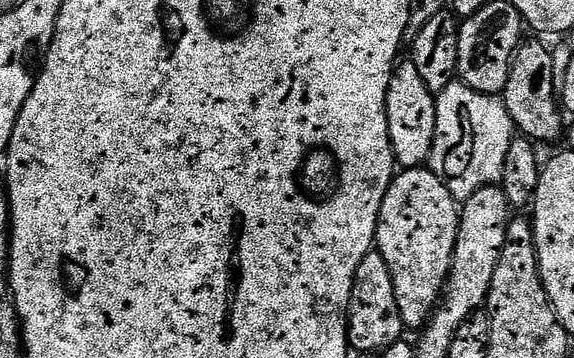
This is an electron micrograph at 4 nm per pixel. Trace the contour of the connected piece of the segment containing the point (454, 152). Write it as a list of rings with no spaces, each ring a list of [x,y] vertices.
[[[453,80],[441,94],[436,95],[436,131],[430,168],[442,180],[442,184],[446,184],[456,203],[462,204],[484,186],[499,183],[502,164],[506,164],[506,151],[510,148],[513,137],[511,116],[507,114],[507,108],[497,95],[483,94],[459,80]]]

